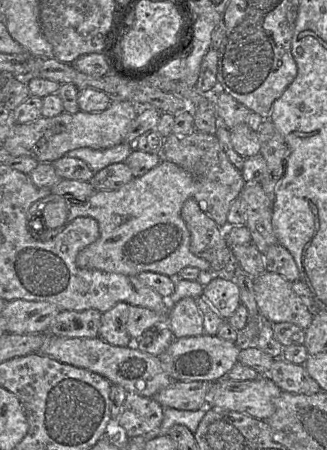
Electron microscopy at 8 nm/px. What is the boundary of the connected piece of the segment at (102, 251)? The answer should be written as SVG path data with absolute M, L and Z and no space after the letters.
M163 159L156 167L117 190L95 191L84 202L70 201L63 196L53 194L53 202L63 201L68 206L66 223L52 229L53 234L61 232L76 217L92 217L100 228L98 239L82 249L77 255L77 265L85 269L105 272L138 275L144 271L160 273L171 278L179 278L179 272L186 267L195 267L205 276L216 275L211 272L210 264L203 258L194 255L190 250L191 236L182 218L181 210L187 199L194 197L196 181L193 176L173 162Z

